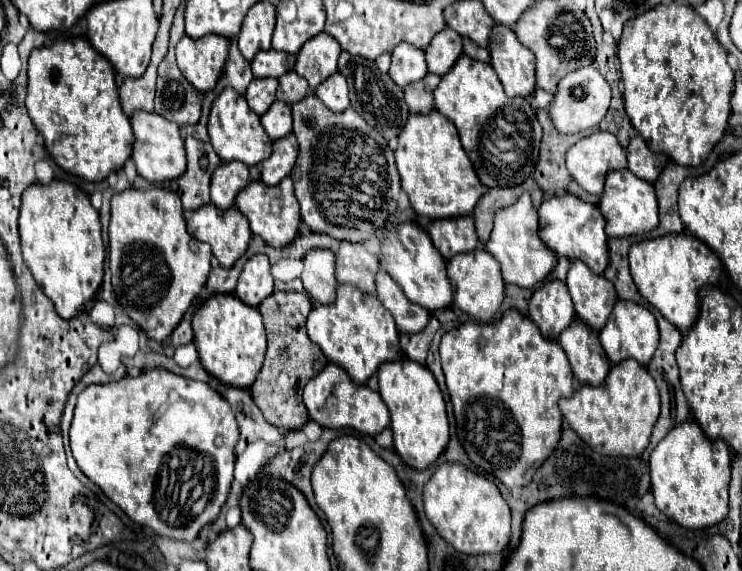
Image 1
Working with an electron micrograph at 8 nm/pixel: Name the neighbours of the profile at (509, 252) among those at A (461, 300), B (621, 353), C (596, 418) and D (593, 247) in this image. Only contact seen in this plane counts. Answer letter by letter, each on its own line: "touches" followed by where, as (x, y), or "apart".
A: touches (497, 261)
B: apart
C: apart
D: touches (540, 237)

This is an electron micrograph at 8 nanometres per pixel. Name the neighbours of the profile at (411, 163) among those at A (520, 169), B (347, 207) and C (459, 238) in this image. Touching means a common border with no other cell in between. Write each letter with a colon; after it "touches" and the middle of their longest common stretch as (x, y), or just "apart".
A: touches (462, 146)
B: touches (397, 171)
C: touches (451, 217)

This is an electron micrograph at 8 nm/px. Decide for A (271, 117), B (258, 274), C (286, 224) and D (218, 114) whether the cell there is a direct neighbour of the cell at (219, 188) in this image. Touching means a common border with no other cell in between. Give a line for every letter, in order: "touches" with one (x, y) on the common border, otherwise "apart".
A: apart
B: apart
C: touches (239, 192)
D: touches (236, 160)

